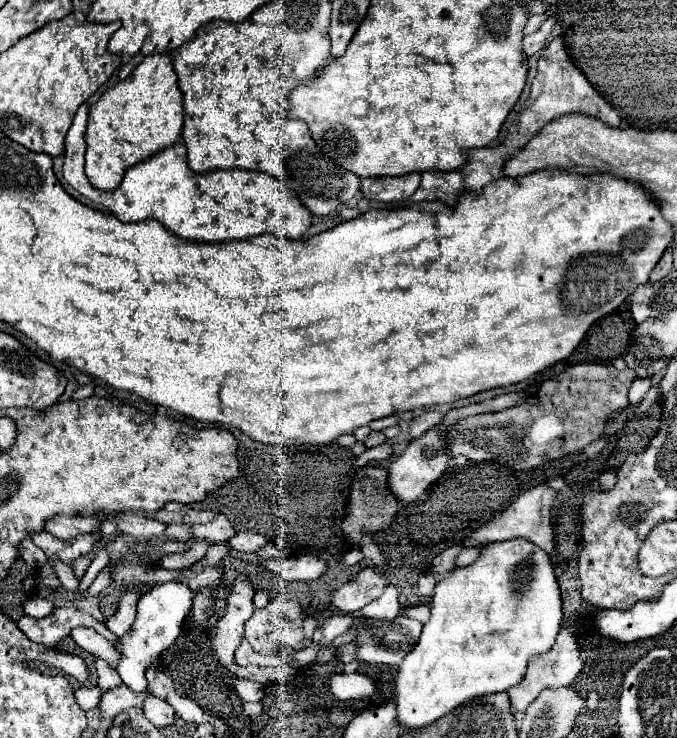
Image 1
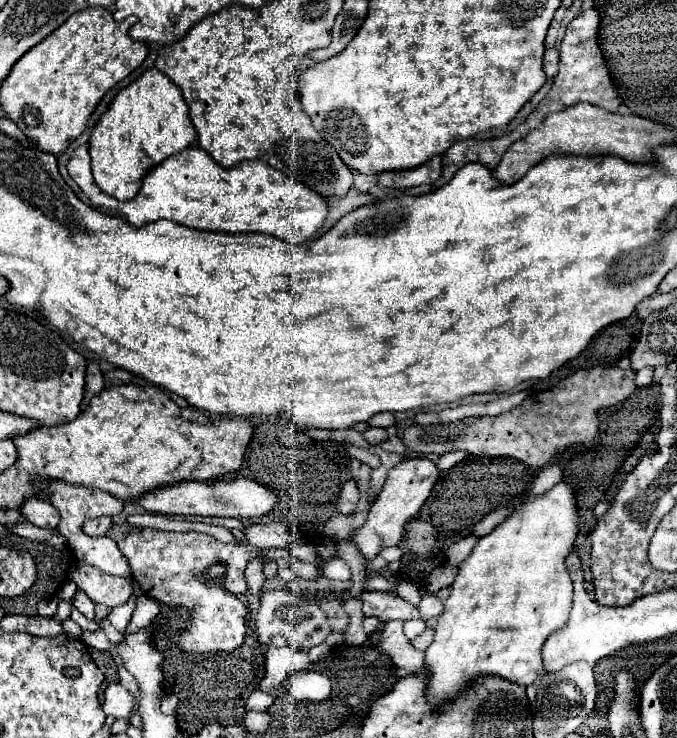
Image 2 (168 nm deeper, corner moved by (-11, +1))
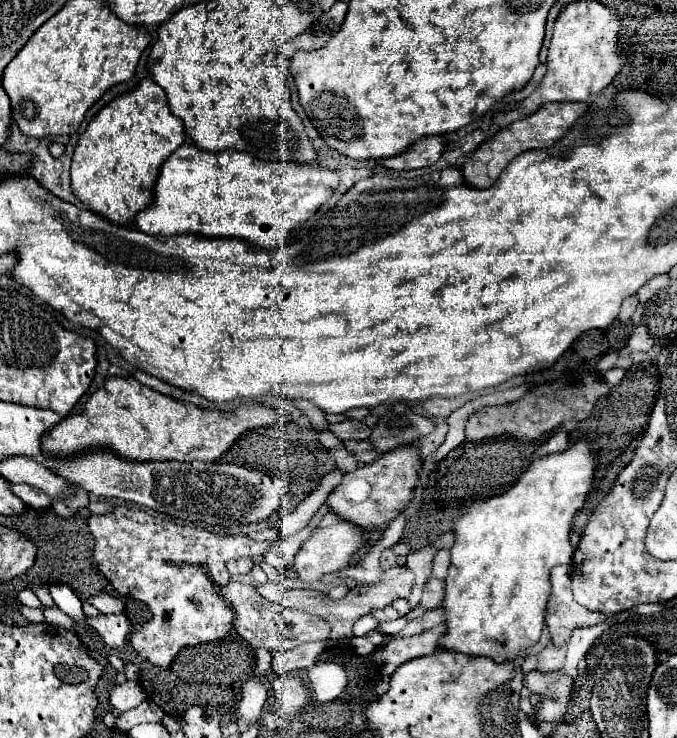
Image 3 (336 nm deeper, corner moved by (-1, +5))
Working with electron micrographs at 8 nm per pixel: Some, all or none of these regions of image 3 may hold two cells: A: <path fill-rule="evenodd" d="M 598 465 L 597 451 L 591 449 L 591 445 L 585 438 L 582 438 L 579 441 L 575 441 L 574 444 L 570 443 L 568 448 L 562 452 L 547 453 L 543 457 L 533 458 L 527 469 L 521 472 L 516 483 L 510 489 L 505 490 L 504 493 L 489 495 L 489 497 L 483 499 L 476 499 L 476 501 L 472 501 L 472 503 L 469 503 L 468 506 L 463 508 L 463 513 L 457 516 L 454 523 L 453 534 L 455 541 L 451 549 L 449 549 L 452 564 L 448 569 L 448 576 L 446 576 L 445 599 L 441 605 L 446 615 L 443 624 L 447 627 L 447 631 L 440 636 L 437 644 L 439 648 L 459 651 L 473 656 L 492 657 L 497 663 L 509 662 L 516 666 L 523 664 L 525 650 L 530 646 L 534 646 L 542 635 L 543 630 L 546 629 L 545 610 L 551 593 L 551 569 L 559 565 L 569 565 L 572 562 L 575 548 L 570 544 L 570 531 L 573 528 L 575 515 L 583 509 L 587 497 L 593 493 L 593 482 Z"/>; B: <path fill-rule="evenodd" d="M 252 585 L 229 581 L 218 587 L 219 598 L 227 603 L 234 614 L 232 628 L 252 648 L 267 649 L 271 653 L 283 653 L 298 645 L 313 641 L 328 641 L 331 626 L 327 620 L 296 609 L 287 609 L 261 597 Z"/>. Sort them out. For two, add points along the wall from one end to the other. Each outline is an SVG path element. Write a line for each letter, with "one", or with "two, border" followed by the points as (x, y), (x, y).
A: one
B: one

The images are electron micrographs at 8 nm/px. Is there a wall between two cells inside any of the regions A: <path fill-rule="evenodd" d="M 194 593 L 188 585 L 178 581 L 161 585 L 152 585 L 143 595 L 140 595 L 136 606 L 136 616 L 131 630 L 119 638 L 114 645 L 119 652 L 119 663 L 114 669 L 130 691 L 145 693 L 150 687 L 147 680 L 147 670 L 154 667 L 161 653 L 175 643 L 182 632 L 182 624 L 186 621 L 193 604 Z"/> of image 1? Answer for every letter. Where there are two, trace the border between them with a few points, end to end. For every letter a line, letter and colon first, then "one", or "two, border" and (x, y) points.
A: one

